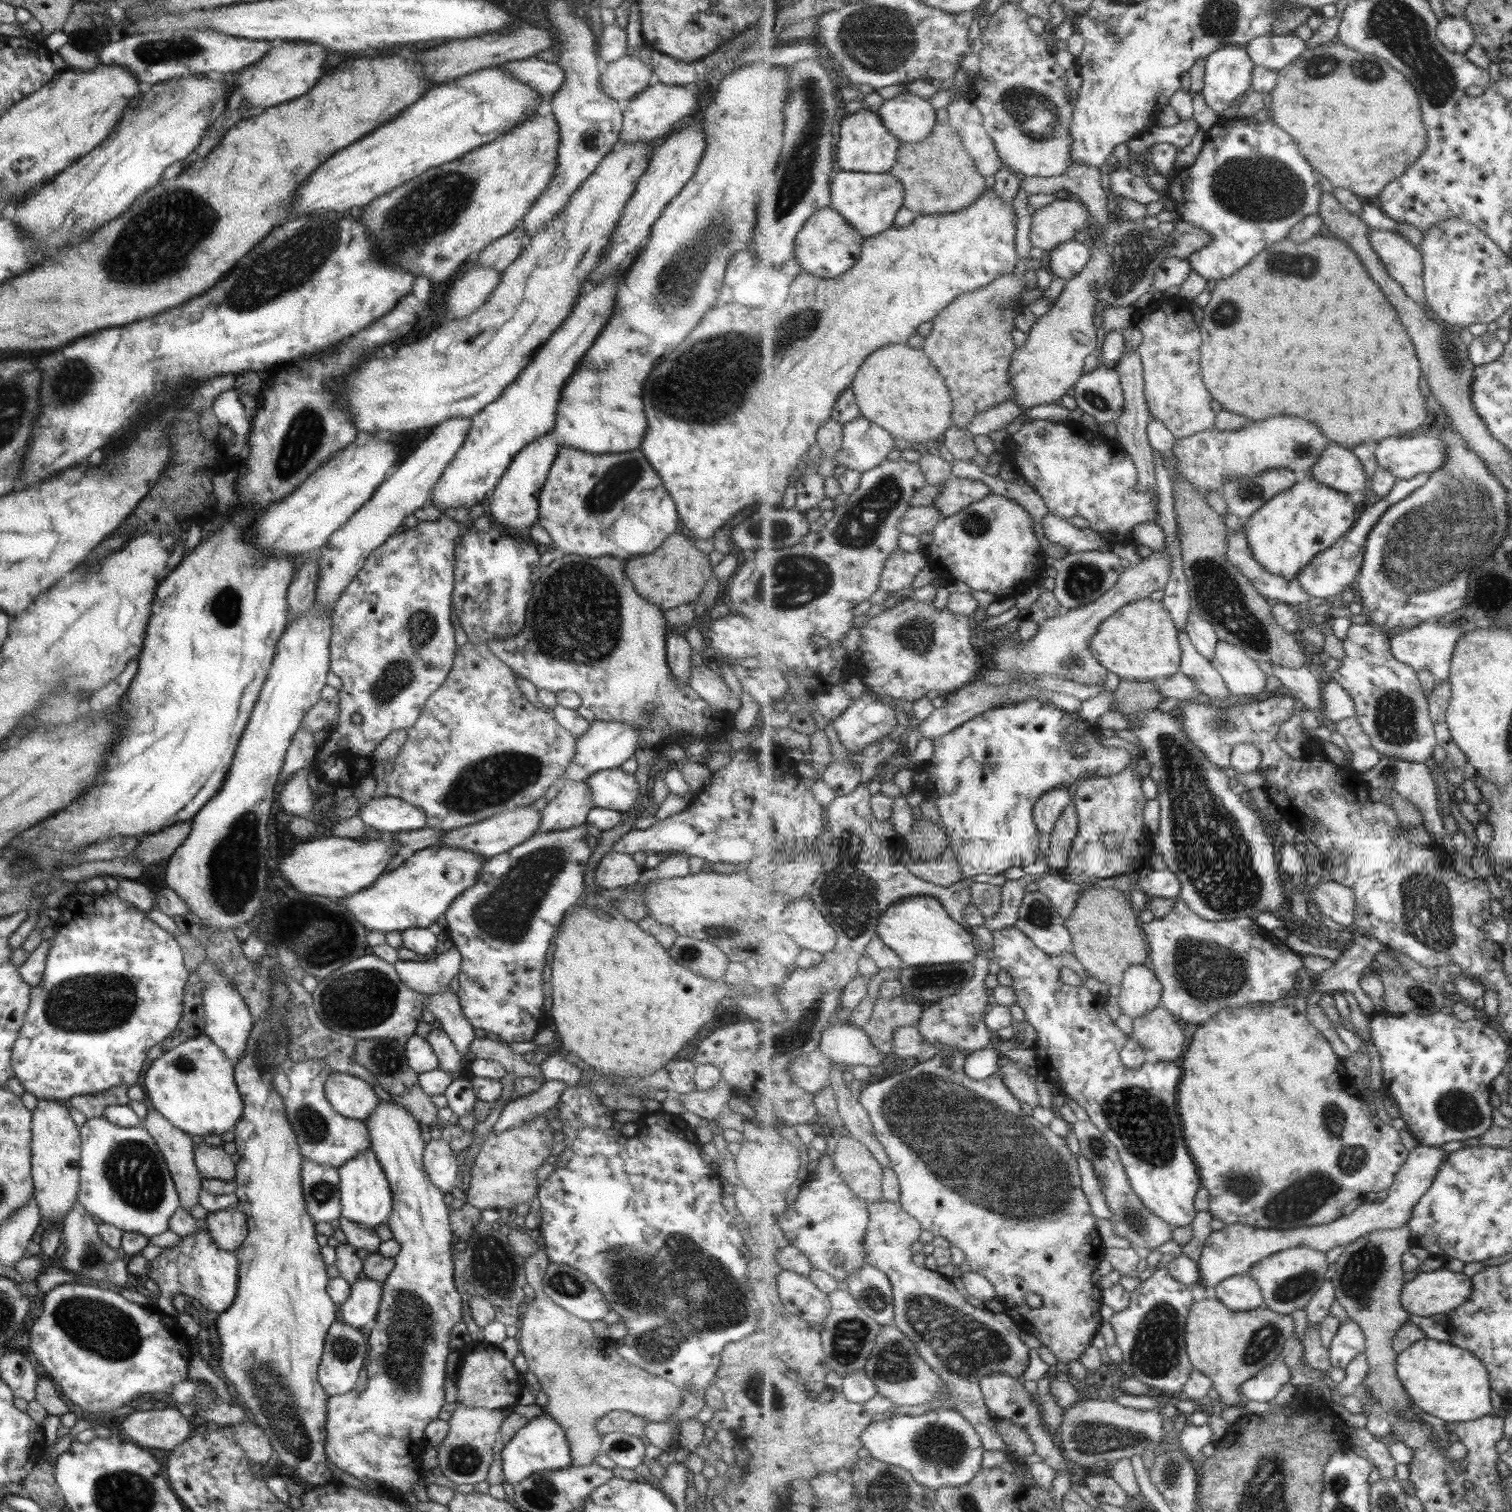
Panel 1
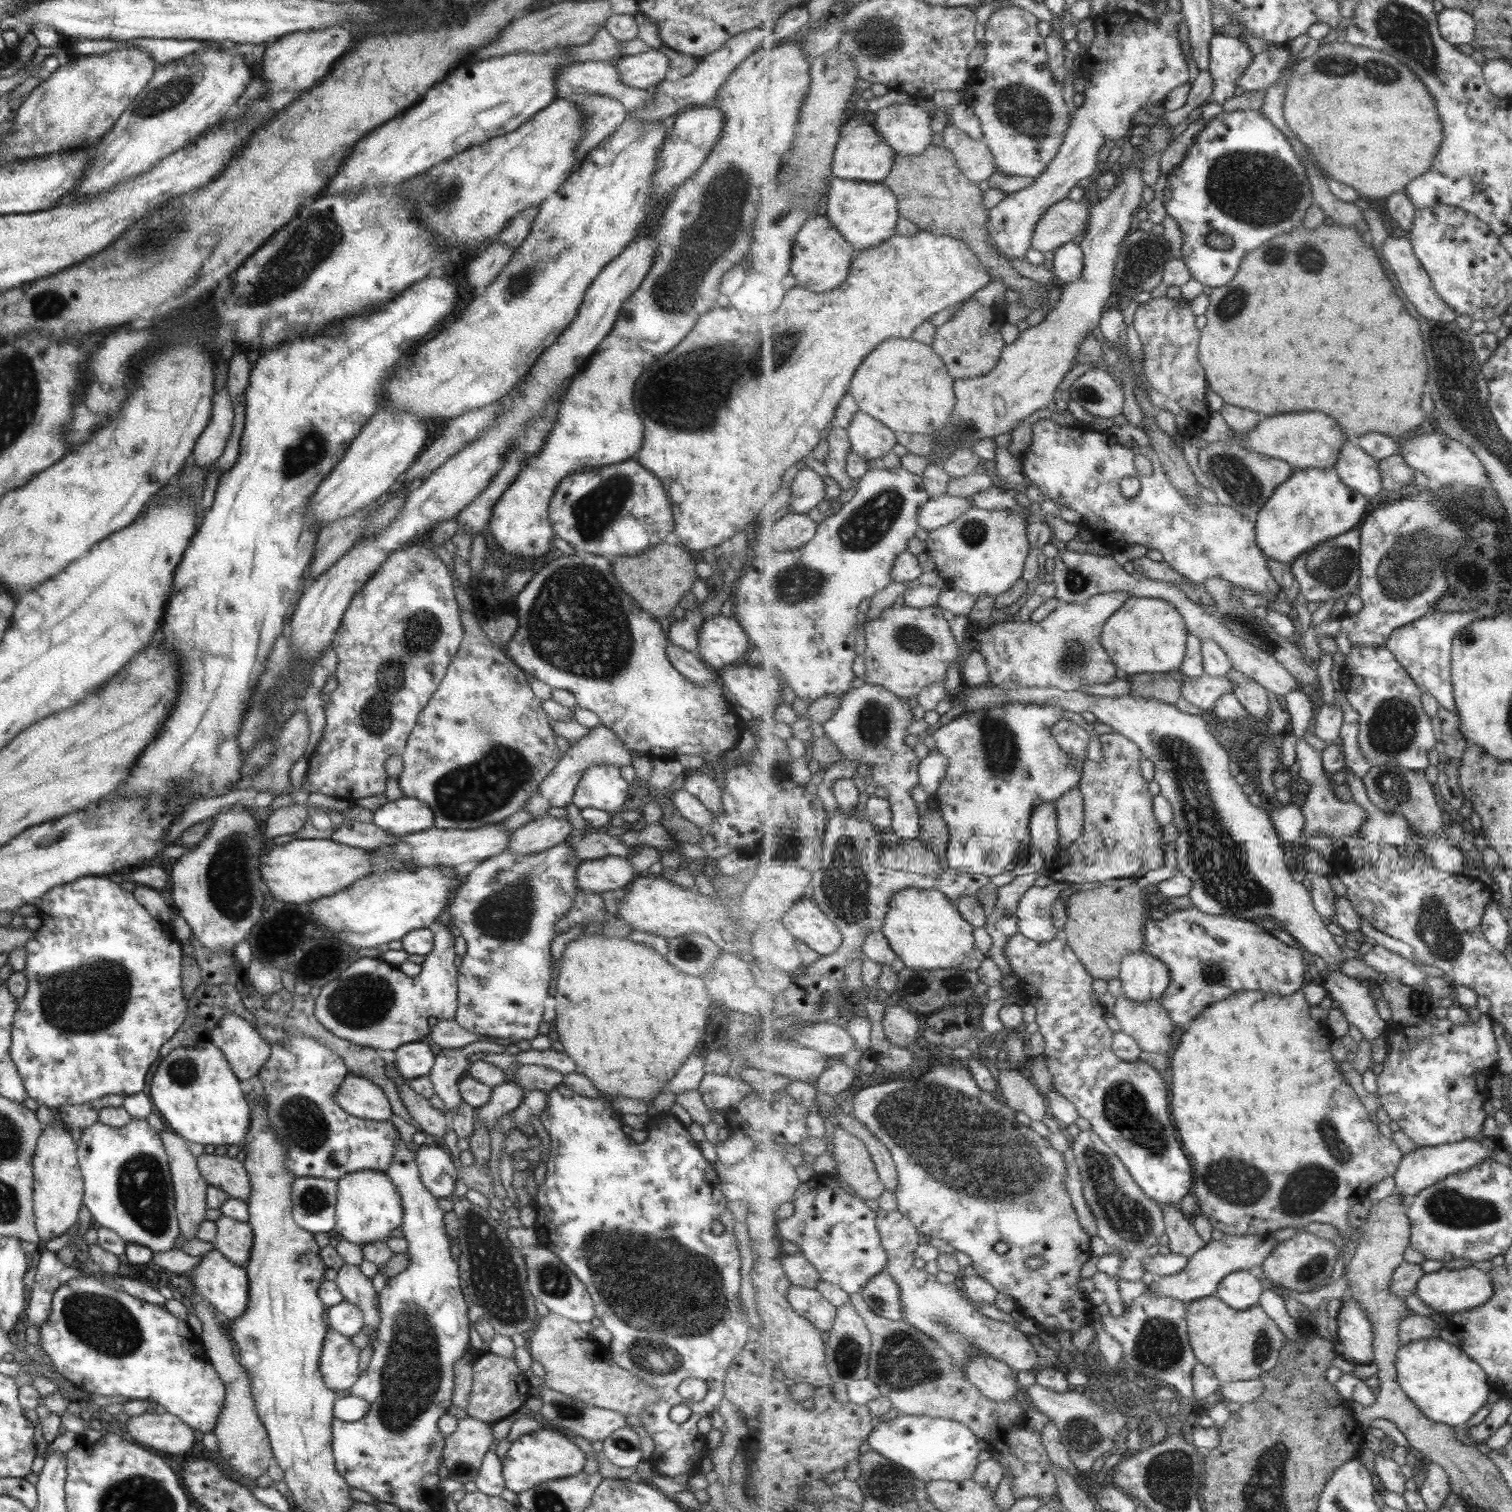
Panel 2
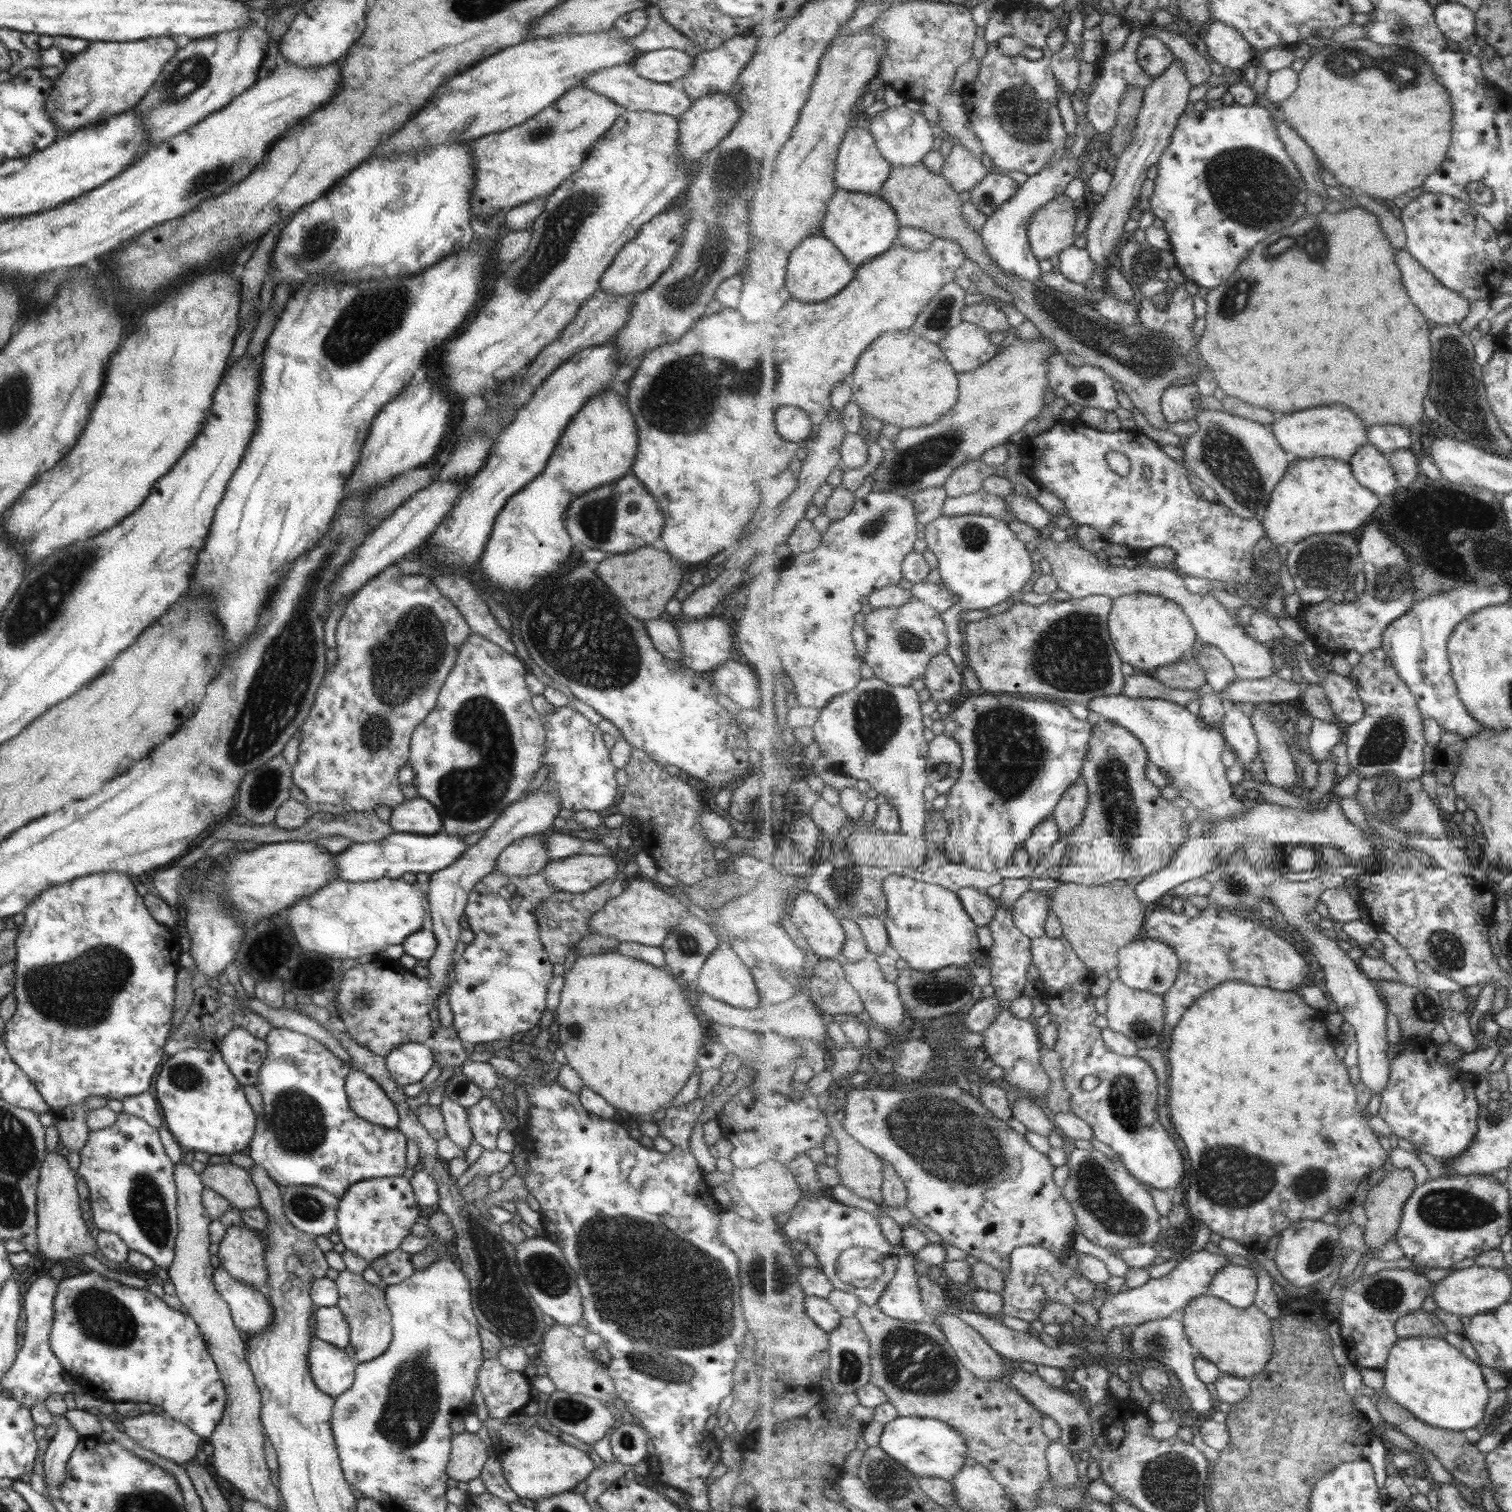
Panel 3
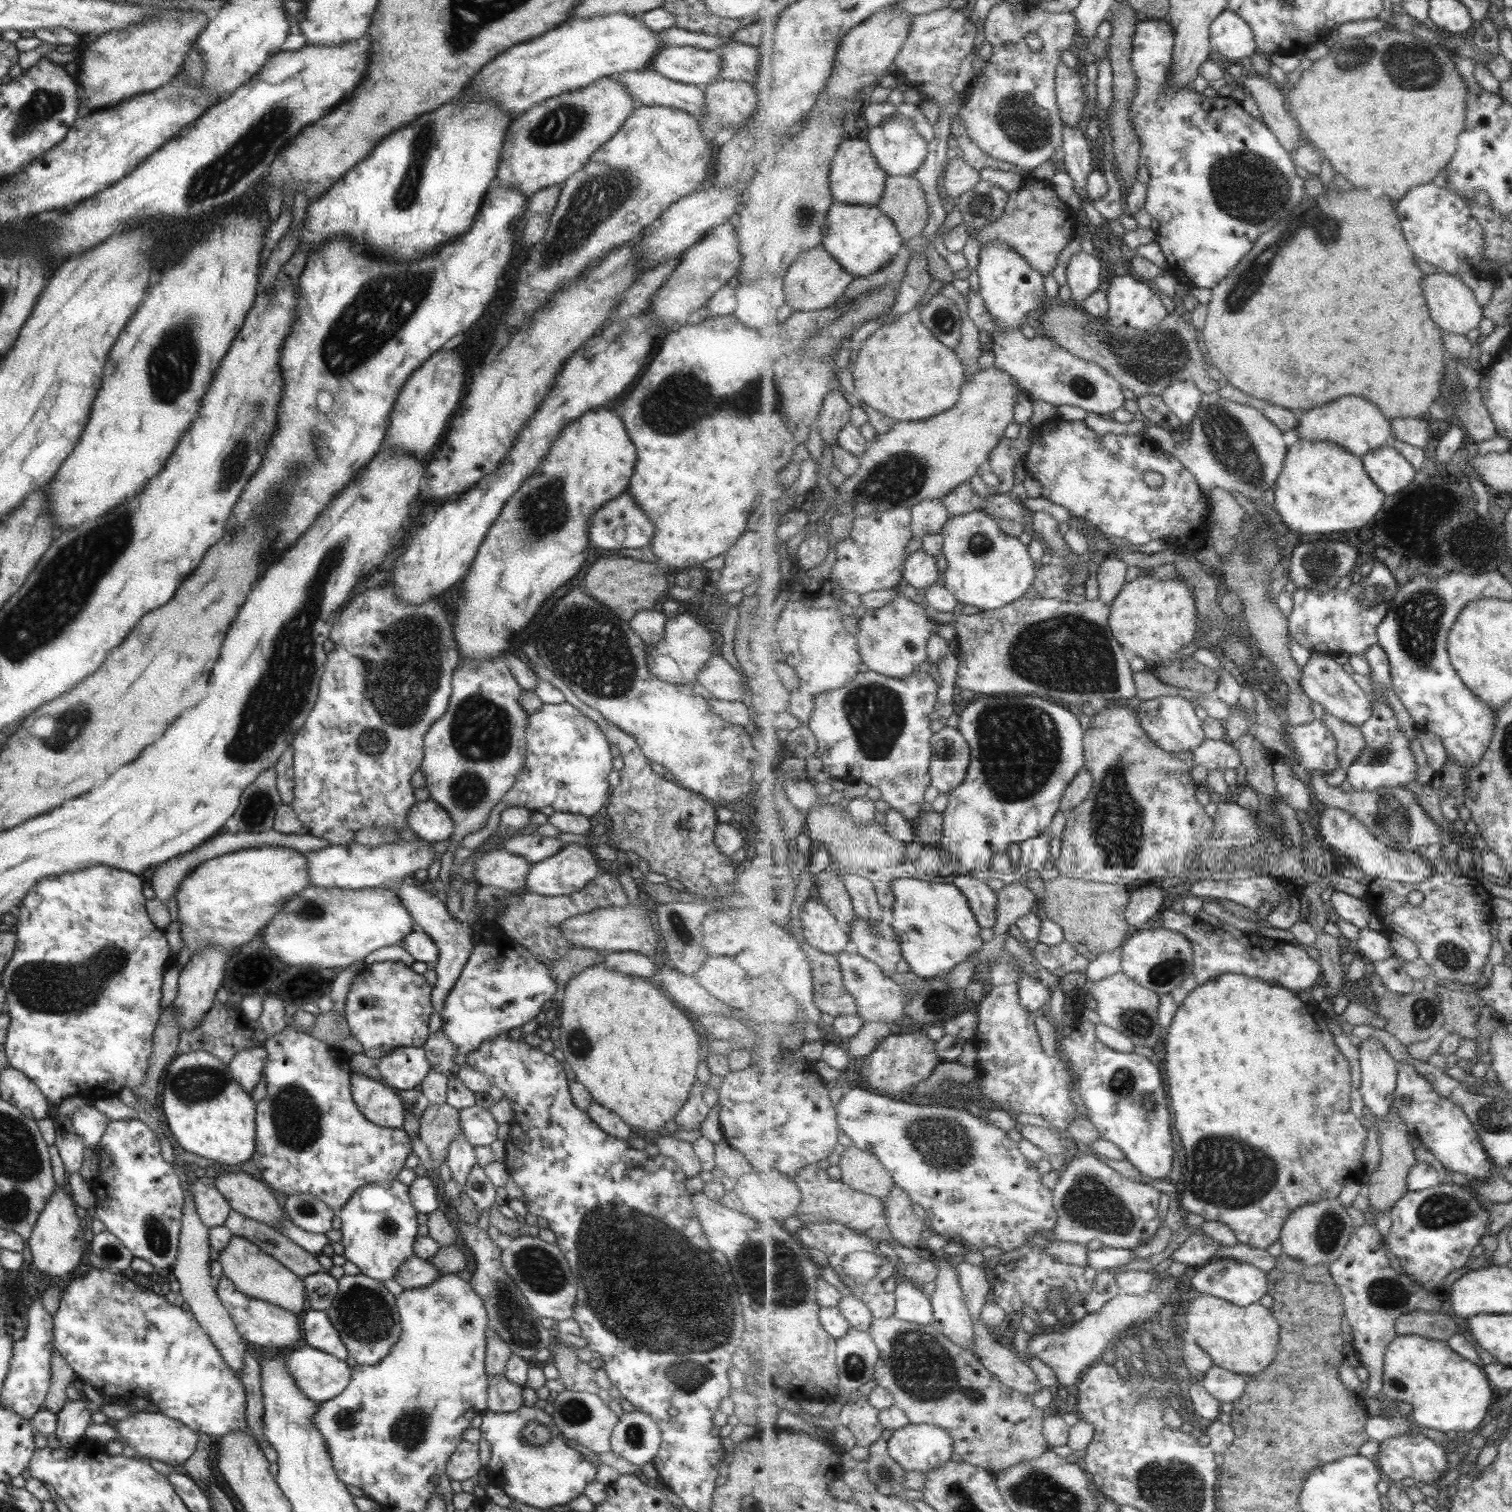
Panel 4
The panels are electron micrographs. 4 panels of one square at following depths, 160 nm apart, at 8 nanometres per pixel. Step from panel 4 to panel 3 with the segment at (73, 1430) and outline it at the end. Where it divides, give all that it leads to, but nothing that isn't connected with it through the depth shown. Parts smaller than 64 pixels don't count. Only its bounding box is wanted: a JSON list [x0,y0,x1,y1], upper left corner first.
[42,1416,80,1500]

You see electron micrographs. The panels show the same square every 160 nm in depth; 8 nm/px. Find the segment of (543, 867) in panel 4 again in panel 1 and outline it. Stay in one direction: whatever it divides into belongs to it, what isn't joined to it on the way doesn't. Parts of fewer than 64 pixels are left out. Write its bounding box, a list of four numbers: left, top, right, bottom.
[595,850,644,891]

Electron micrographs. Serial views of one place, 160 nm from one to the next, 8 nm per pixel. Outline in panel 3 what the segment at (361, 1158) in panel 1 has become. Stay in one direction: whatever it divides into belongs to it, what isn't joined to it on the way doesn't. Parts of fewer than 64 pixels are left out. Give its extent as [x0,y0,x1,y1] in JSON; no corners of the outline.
[335,1176,420,1266]

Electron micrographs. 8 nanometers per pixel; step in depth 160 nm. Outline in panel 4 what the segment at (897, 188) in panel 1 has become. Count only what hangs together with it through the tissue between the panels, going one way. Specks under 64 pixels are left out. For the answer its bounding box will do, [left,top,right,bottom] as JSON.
[824,200,904,279]

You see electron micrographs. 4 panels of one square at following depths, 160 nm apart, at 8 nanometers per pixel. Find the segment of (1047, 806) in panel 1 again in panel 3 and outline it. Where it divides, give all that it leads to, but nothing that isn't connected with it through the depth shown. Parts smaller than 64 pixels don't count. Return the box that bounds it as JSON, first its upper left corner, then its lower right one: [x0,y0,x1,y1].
[1023,818,1061,864]

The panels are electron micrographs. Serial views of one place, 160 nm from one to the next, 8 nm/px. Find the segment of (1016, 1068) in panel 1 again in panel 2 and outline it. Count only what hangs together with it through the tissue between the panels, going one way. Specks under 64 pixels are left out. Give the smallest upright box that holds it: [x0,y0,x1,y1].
[998,1069,1049,1121]

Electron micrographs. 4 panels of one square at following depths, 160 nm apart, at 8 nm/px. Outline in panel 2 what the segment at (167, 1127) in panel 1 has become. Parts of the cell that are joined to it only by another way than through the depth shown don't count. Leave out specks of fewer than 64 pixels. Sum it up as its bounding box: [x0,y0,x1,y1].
[159,1127,207,1240]

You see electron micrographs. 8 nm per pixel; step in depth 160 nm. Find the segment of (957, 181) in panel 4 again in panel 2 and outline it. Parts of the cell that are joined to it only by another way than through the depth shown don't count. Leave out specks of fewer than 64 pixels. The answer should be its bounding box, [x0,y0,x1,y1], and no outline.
[943,126,999,184]

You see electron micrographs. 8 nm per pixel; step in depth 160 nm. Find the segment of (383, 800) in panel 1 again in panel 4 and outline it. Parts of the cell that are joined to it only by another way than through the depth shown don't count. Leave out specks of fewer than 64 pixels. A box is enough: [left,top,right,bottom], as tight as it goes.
[406,799,453,843]

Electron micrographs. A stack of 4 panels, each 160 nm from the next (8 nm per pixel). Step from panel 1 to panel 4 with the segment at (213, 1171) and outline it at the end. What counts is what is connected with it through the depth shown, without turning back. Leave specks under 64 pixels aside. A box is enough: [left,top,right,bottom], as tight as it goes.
[213,1171,283,1229]

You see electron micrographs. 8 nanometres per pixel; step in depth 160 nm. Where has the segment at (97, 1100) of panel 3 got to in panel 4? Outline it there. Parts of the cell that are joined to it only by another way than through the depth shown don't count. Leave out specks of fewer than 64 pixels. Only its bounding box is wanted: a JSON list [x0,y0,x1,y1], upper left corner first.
[51,1096,90,1176]

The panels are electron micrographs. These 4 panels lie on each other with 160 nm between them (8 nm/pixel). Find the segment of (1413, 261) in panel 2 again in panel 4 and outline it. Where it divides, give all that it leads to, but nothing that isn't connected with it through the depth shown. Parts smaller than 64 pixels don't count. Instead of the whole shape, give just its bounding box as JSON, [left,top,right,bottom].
[1422,272,1484,335]

